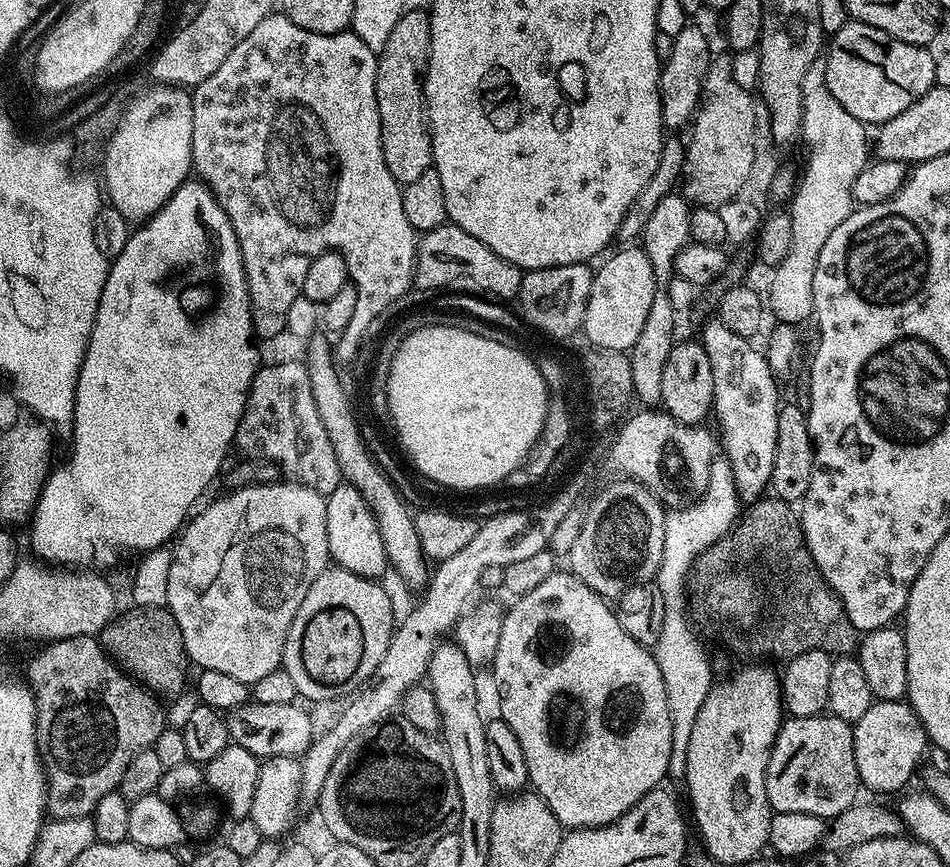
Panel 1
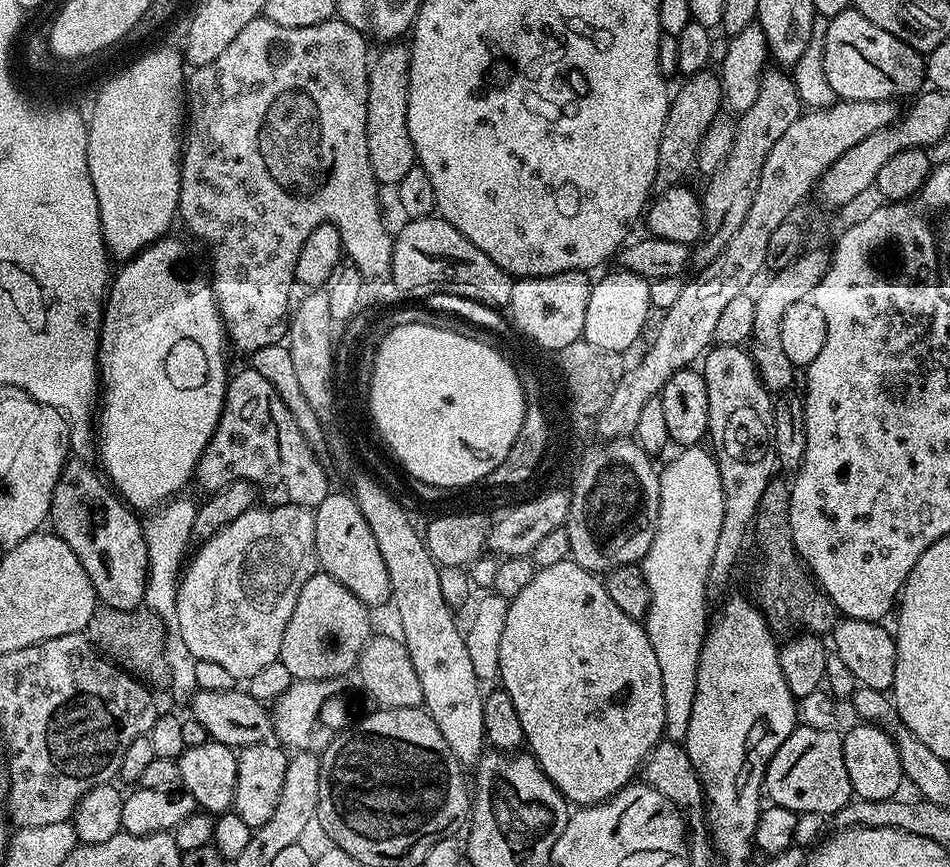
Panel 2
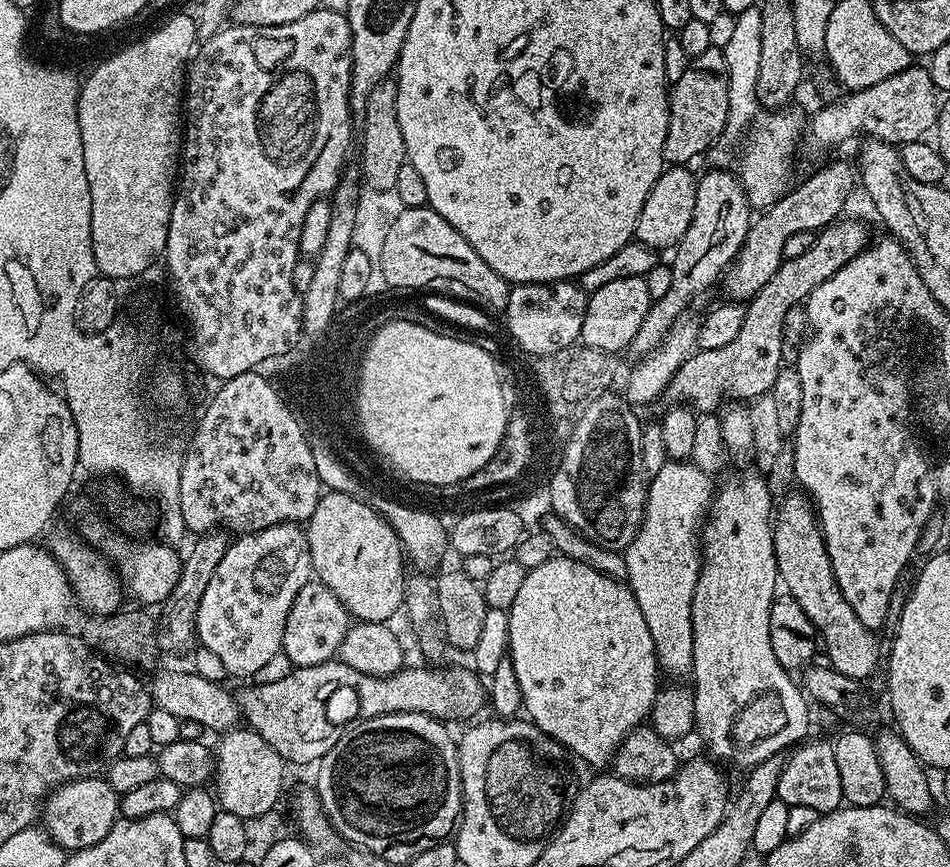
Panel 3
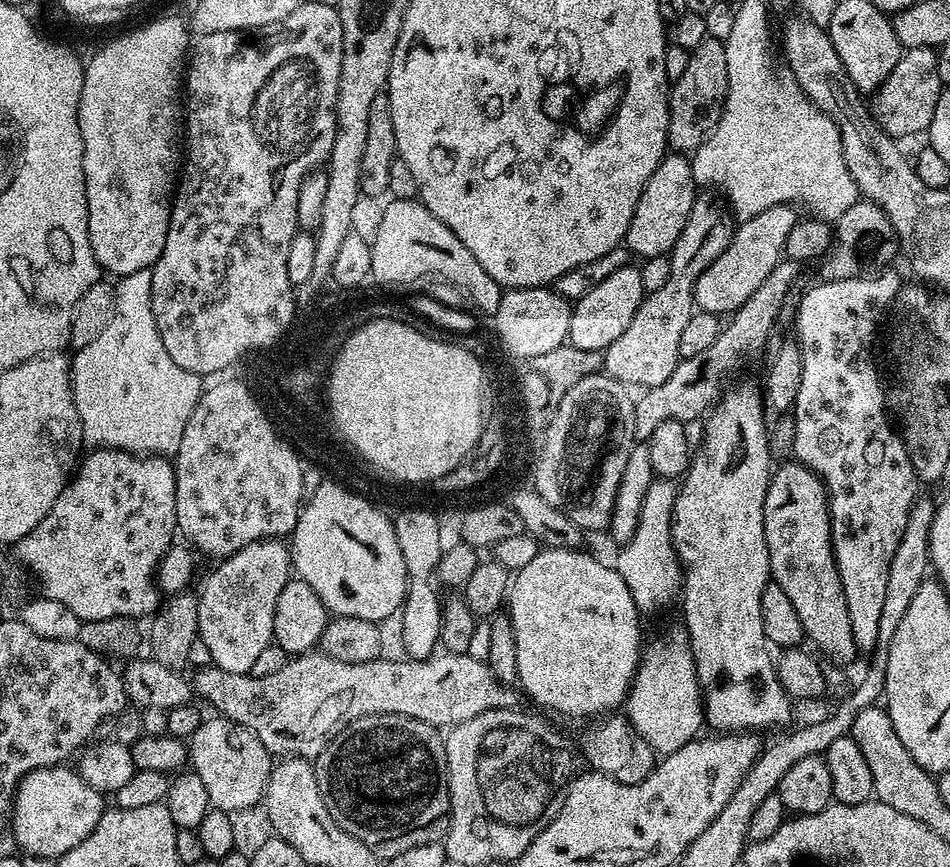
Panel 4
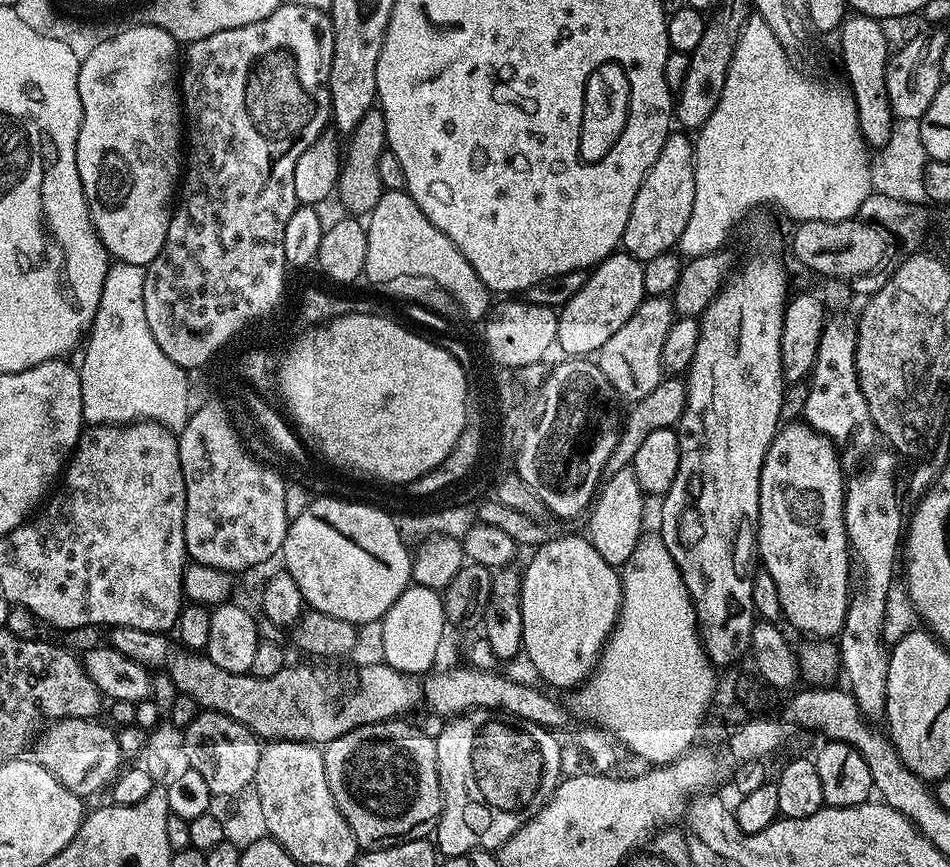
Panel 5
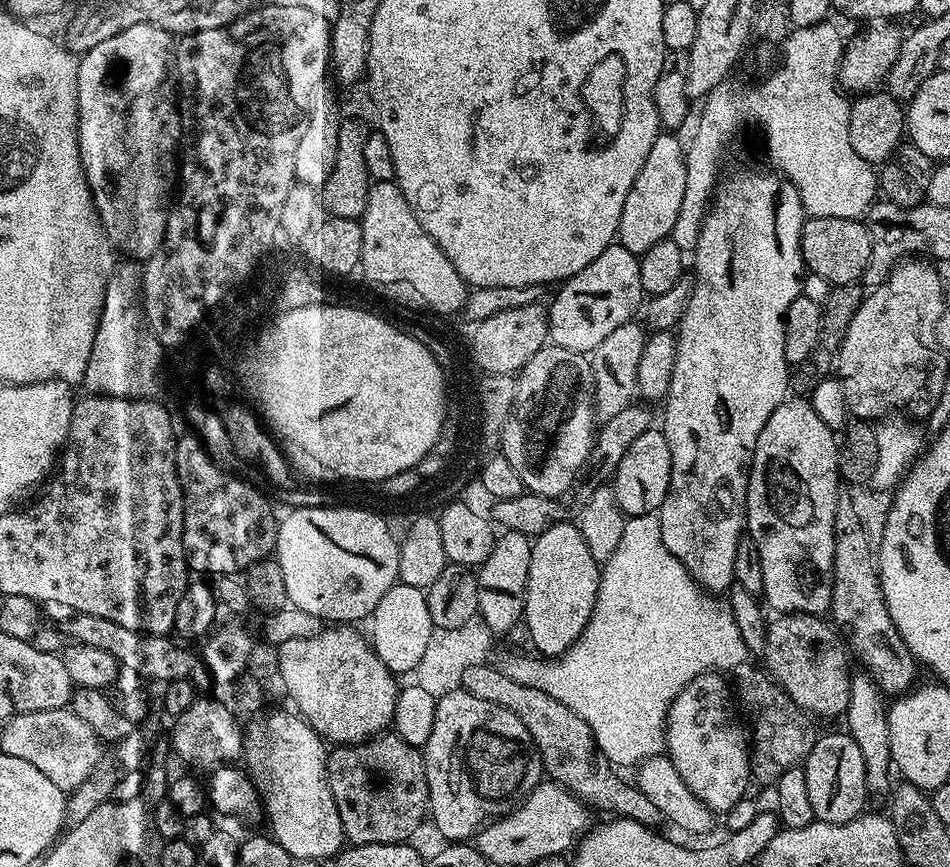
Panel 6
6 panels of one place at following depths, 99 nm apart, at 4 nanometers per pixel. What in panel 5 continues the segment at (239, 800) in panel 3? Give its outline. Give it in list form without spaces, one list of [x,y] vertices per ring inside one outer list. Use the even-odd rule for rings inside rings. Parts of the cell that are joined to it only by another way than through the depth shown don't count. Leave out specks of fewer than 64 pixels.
[[[204,710],[183,731],[189,766],[206,778],[213,796],[238,795],[255,781],[262,744],[246,725],[221,712]]]

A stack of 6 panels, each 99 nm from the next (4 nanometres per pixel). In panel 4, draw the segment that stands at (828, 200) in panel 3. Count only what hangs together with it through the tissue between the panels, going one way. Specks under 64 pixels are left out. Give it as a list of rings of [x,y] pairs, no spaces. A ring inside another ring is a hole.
[[[787,204],[770,206],[770,210],[762,210],[762,214],[754,214],[754,218],[739,221],[738,227],[733,231],[732,241],[710,262],[706,270],[696,279],[694,286],[694,298],[696,299],[696,308],[701,312],[714,312],[717,314],[731,314],[737,312],[766,282],[770,270],[780,263],[784,256],[784,247],[786,246],[786,234],[794,230],[798,219],[798,213],[795,207]]]

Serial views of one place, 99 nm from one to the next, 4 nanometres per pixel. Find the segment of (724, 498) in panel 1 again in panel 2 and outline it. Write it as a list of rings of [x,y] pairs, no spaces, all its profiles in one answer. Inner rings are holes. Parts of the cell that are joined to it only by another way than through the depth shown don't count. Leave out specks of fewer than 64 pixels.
[[[689,445],[665,469],[659,471],[659,512],[655,526],[654,540],[641,560],[643,578],[647,584],[649,605],[644,619],[647,636],[657,655],[658,668],[662,677],[665,737],[681,743],[689,728],[690,710],[697,692],[697,670],[701,646],[708,625],[708,603],[706,601],[707,578],[718,536],[723,527],[724,492],[714,454],[703,445]]]

